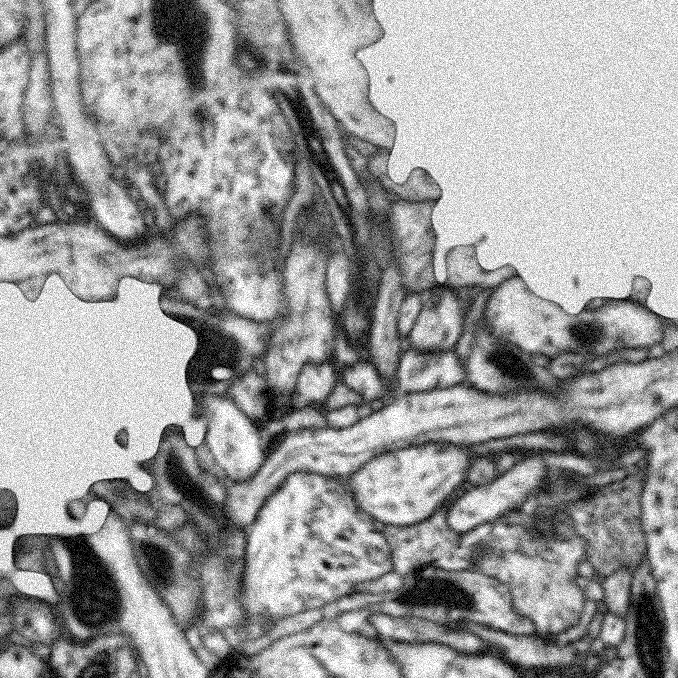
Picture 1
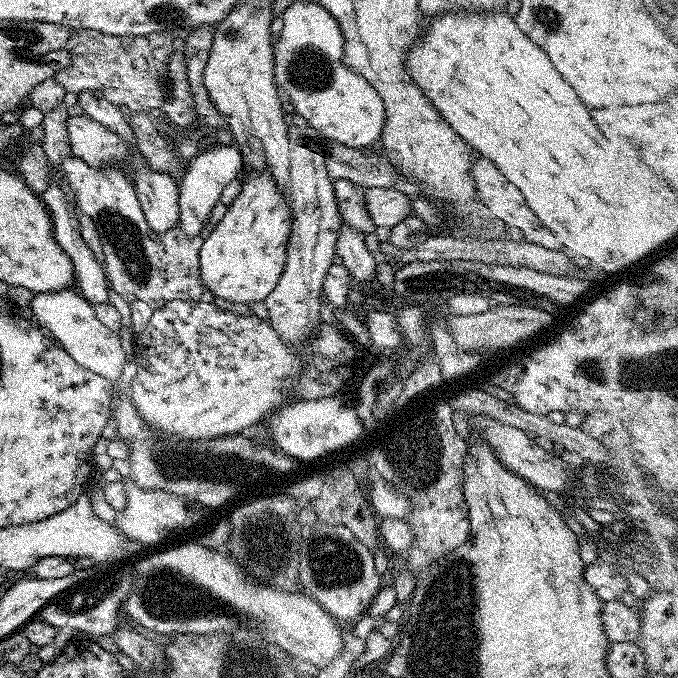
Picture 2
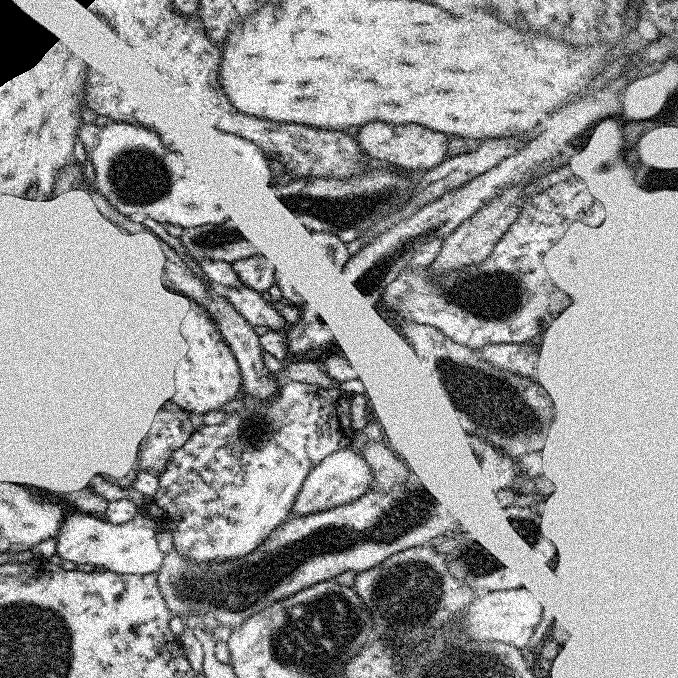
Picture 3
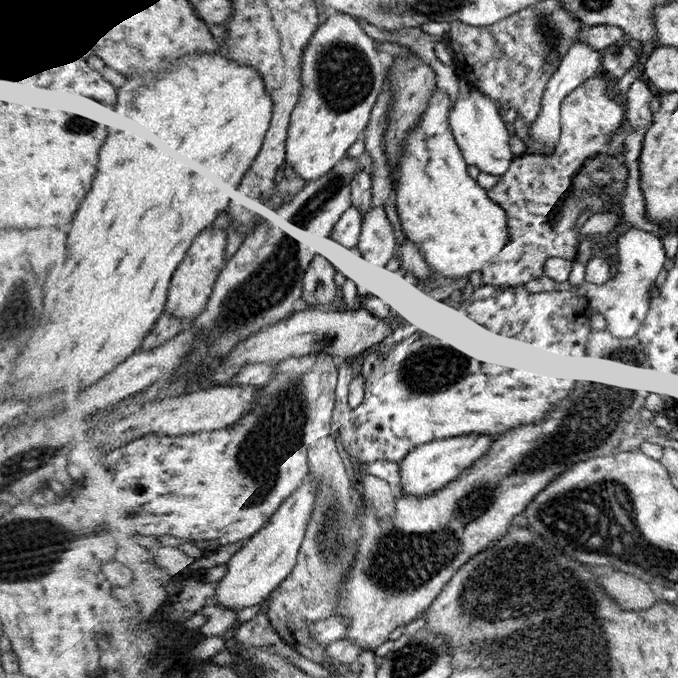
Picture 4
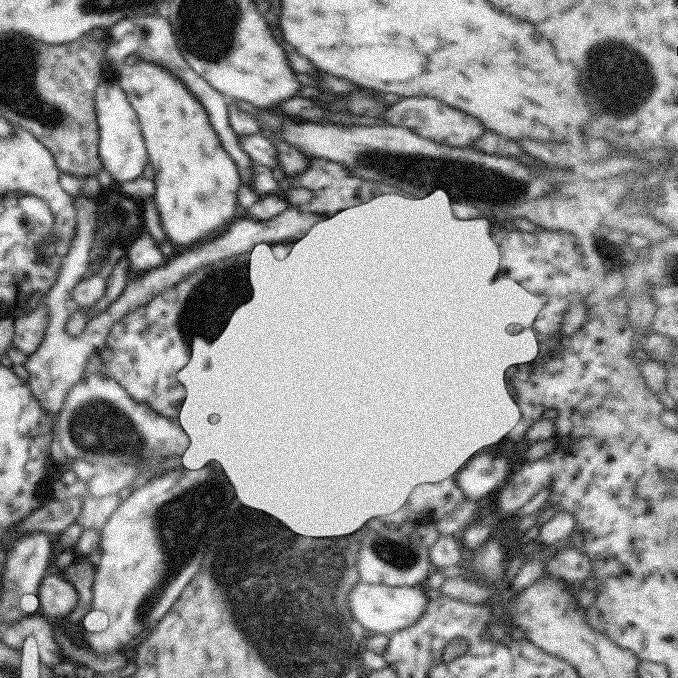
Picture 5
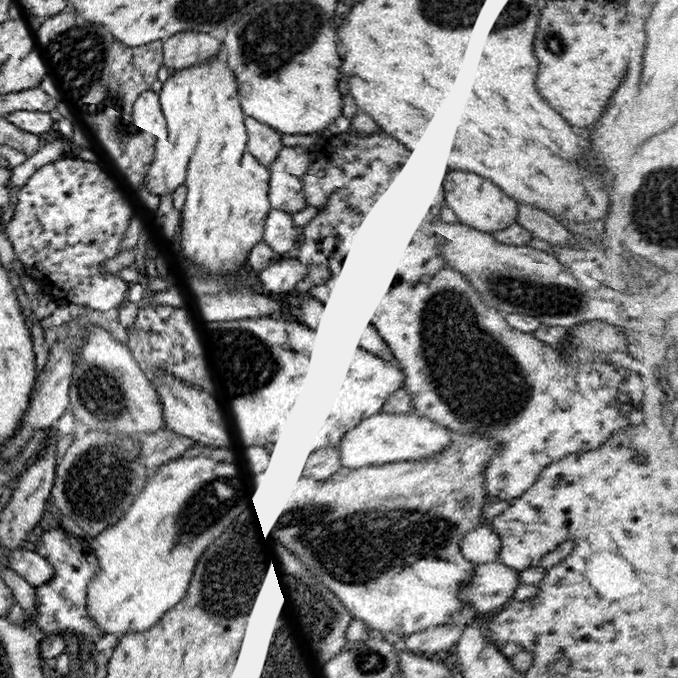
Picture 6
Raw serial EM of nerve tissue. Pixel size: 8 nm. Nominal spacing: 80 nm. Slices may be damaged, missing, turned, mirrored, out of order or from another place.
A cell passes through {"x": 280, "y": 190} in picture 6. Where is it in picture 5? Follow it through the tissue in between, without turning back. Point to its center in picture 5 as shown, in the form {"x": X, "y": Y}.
{"x": 256, "y": 146}

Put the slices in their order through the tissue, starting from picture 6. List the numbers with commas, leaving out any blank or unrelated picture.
6, 5, 4, 3, 2, 1

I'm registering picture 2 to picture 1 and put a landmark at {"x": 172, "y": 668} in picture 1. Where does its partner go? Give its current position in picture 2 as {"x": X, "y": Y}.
{"x": 91, "y": 537}

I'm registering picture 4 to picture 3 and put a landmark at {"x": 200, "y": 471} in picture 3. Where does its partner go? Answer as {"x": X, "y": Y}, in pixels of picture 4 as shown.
{"x": 521, "y": 318}

